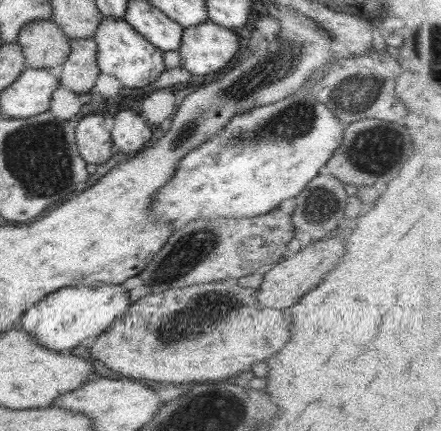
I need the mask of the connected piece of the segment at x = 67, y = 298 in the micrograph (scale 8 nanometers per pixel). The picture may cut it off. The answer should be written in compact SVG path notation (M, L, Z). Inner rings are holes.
M122 284L61 287L24 311L22 327L40 346L62 353L80 345L84 339L98 338L130 305L130 293Z

